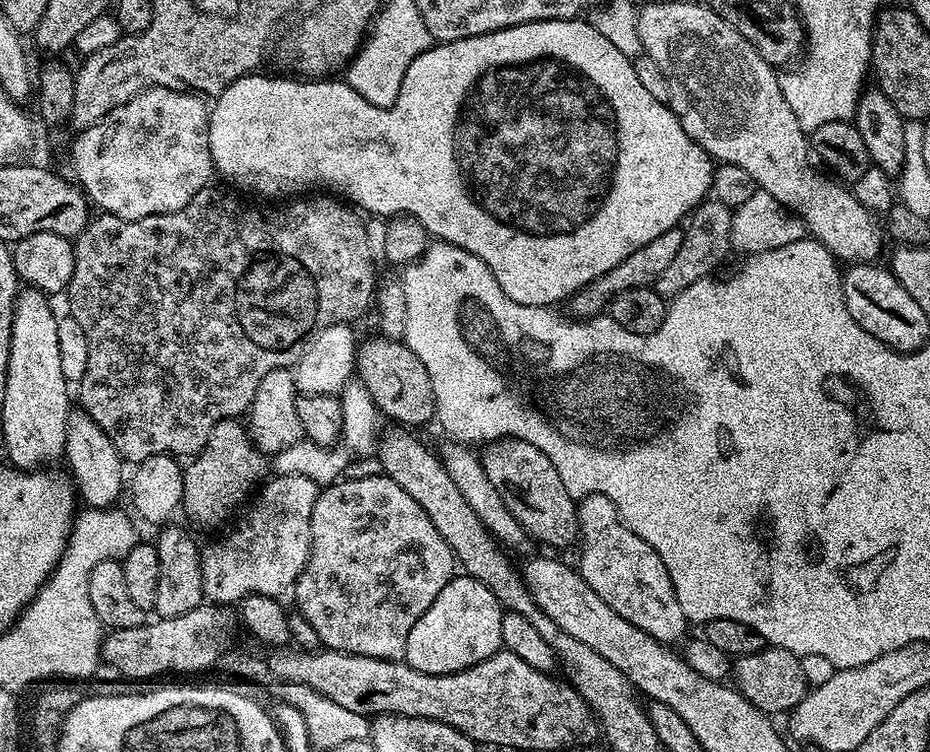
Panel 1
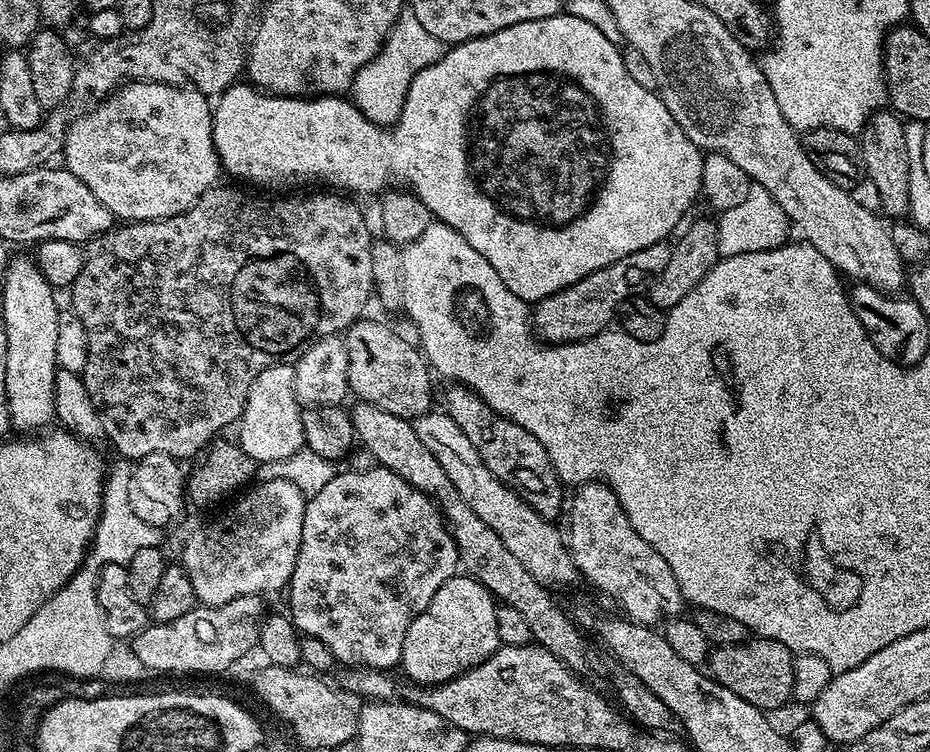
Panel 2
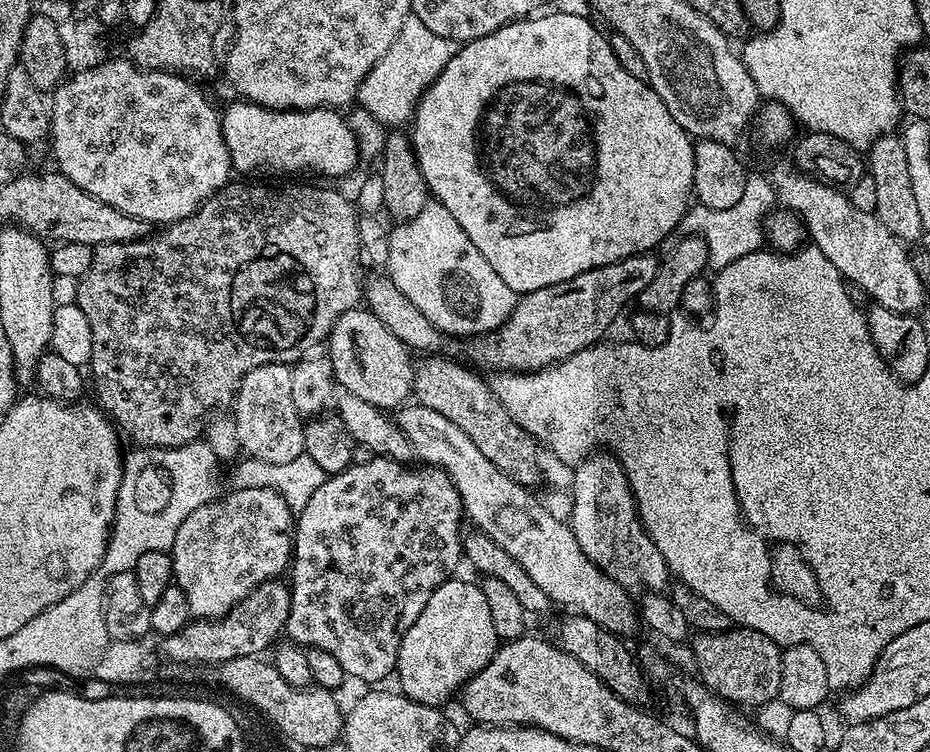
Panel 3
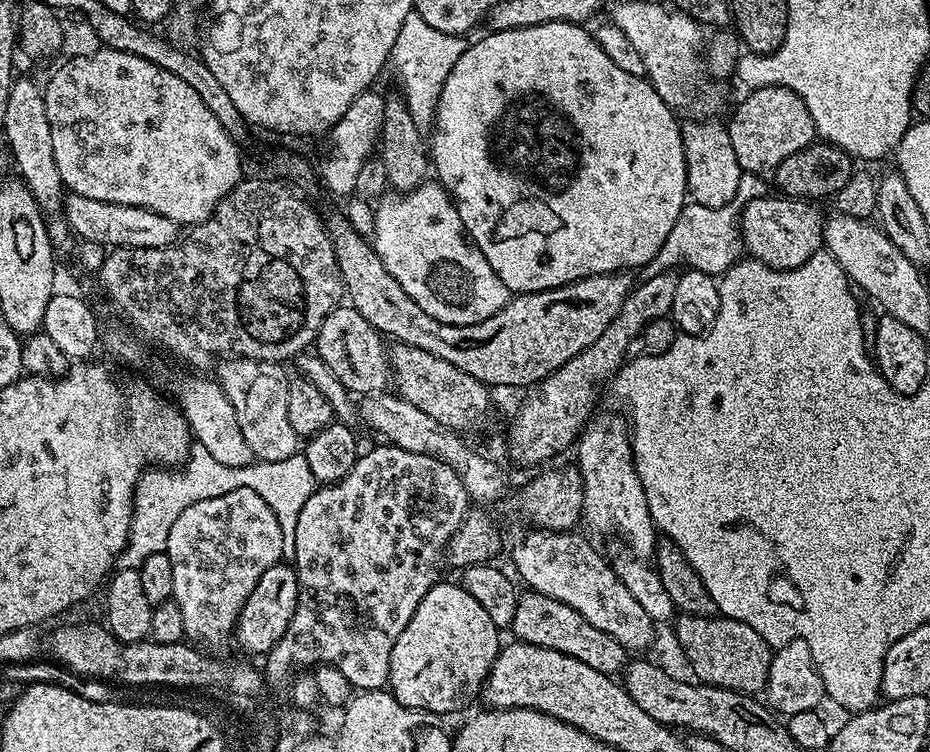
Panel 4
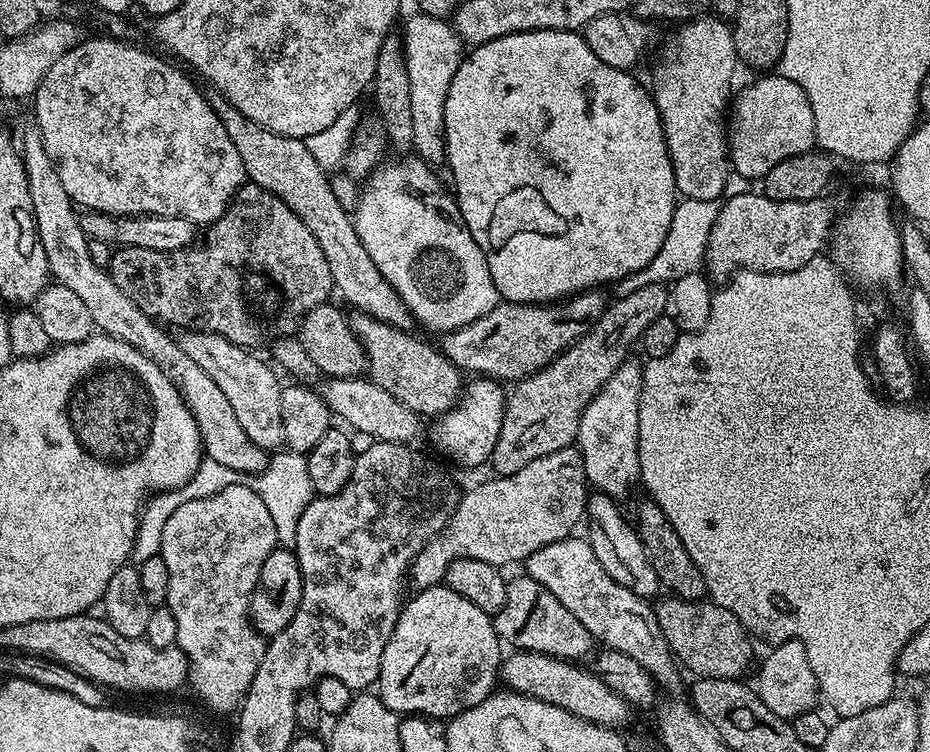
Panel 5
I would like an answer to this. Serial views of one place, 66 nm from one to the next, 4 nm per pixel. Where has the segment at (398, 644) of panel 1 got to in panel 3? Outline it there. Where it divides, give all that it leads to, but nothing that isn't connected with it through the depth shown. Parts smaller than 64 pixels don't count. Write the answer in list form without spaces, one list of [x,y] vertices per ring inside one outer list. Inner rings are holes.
[[[378,455],[368,459],[372,460],[354,462],[346,470],[324,479],[295,517],[290,561],[292,605],[286,636],[305,650],[317,648],[334,654],[345,677],[357,676],[368,686],[376,686],[379,680],[395,673],[398,646],[406,630],[426,610],[430,594],[449,579],[448,568],[461,563],[460,520],[464,507],[454,482],[440,468],[408,468],[412,466]]]

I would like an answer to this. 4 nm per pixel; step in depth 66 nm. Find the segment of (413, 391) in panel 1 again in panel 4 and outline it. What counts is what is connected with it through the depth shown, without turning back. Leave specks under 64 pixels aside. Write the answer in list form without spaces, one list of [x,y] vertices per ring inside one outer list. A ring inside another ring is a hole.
[[[337,306],[324,319],[324,324],[316,334],[314,351],[322,358],[322,362],[326,362],[326,366],[330,366],[334,378],[338,378],[338,382],[342,382],[342,386],[348,389],[349,393],[375,394],[389,387],[389,349],[386,347],[385,337],[351,306]]]

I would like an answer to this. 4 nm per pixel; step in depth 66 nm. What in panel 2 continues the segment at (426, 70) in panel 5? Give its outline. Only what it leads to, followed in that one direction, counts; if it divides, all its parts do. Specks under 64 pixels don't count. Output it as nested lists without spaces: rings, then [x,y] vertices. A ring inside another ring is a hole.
[[[410,10],[401,12],[395,26],[388,31],[380,52],[370,62],[366,62],[366,66],[362,66],[362,70],[356,75],[354,103],[364,119],[381,126],[395,124],[402,114],[402,106],[406,102],[412,79],[426,65],[440,60],[445,51],[445,44],[434,38],[434,34],[428,33]]]

